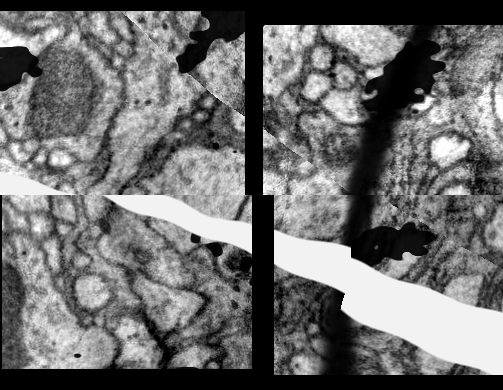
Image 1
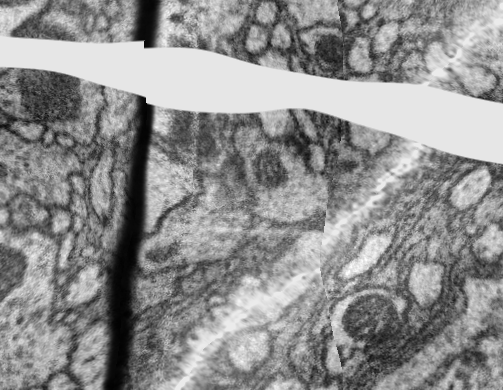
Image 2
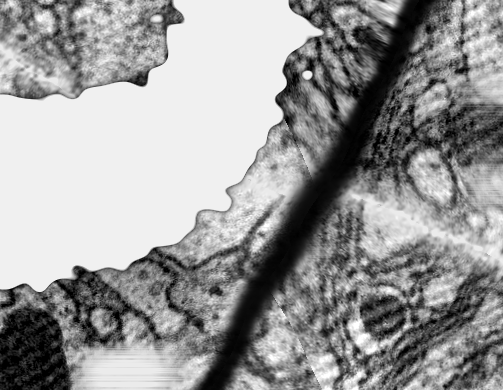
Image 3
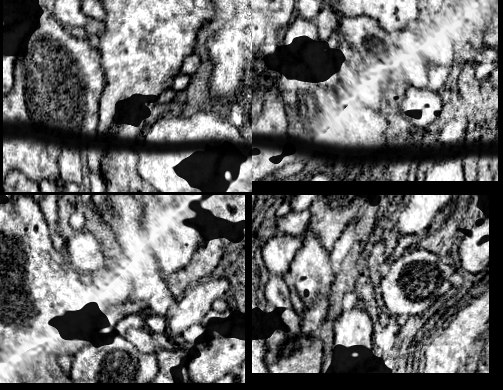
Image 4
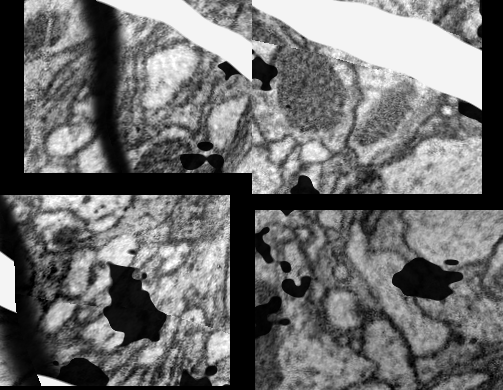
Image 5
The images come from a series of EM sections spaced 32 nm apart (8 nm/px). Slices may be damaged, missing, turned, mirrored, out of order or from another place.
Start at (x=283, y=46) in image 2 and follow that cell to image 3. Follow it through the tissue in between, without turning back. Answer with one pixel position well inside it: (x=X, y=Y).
(x=311, y=1)

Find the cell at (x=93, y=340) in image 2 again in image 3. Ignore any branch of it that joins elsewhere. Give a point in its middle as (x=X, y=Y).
(x=137, y=338)

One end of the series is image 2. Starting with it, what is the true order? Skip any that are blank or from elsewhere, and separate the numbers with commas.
2, 1, 4, 5, 3

